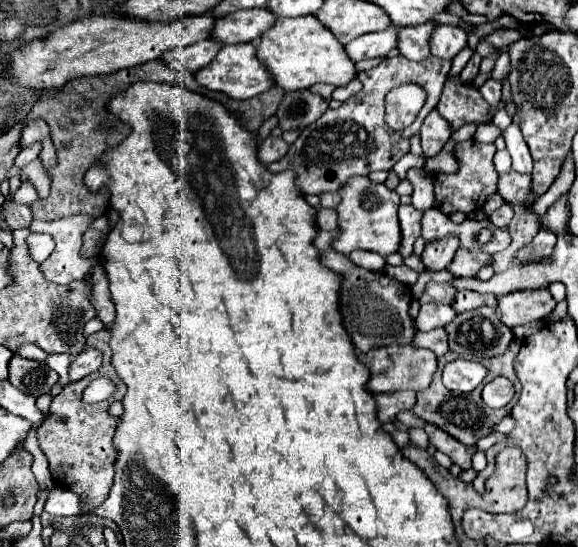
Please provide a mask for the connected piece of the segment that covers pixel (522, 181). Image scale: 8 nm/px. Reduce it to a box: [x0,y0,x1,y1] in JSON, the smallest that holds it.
[497,170,531,206]

